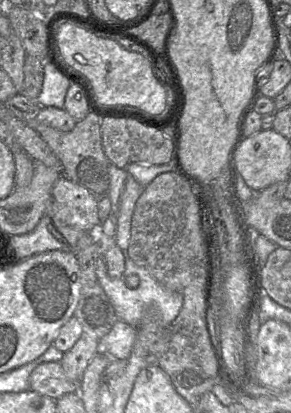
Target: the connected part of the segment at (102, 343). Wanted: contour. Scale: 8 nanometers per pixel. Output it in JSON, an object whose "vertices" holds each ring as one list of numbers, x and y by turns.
{"vertices":[[117,320,110,331,98,340,97,353,127,360,136,339,136,328]]}

